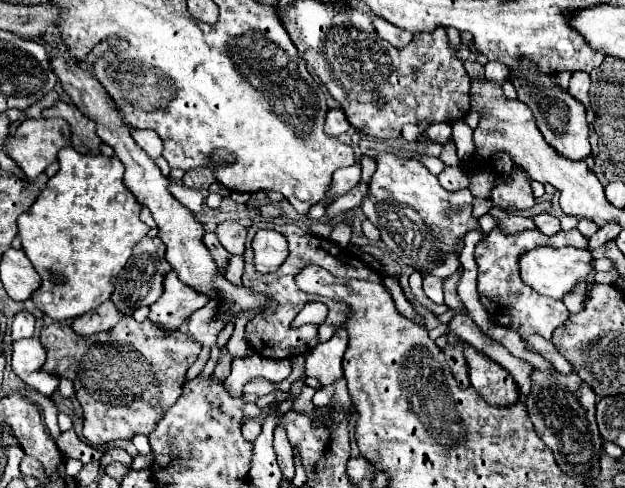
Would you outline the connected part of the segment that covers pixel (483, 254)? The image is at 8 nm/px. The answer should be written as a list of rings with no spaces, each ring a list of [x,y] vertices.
[[[492,229],[486,235],[486,239],[476,245],[476,251],[474,251],[474,259],[478,265],[478,293],[484,293],[486,299],[490,299],[494,305],[498,305],[498,313],[502,313],[502,309],[510,309],[510,319],[508,319],[506,327],[518,331],[522,339],[526,339],[534,333],[550,339],[552,331],[570,317],[570,313],[562,301],[556,301],[550,297],[540,297],[540,293],[536,293],[532,287],[528,287],[526,283],[520,281],[518,257],[522,253],[530,251],[532,247],[542,247],[542,245],[550,245],[550,247],[574,245],[578,249],[588,249],[588,239],[578,229],[560,231],[552,237],[540,233],[538,229],[520,231],[520,233],[512,233],[512,235],[506,235],[500,229]]]

